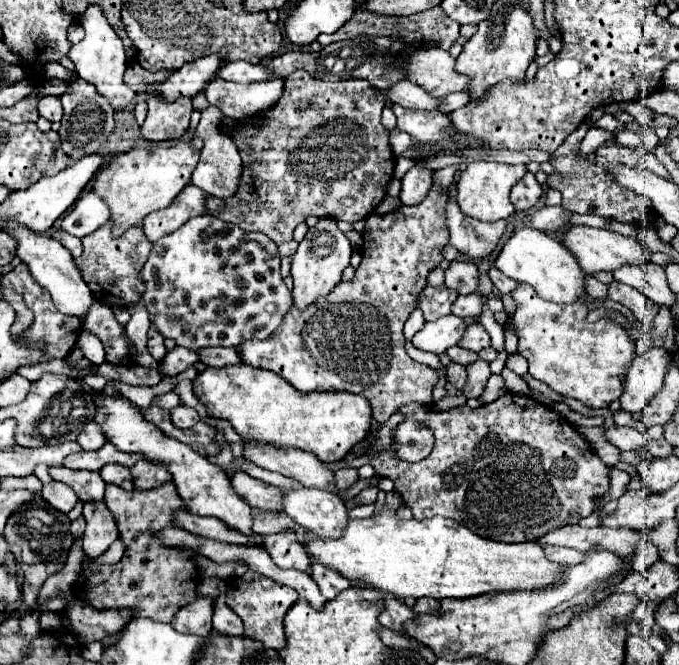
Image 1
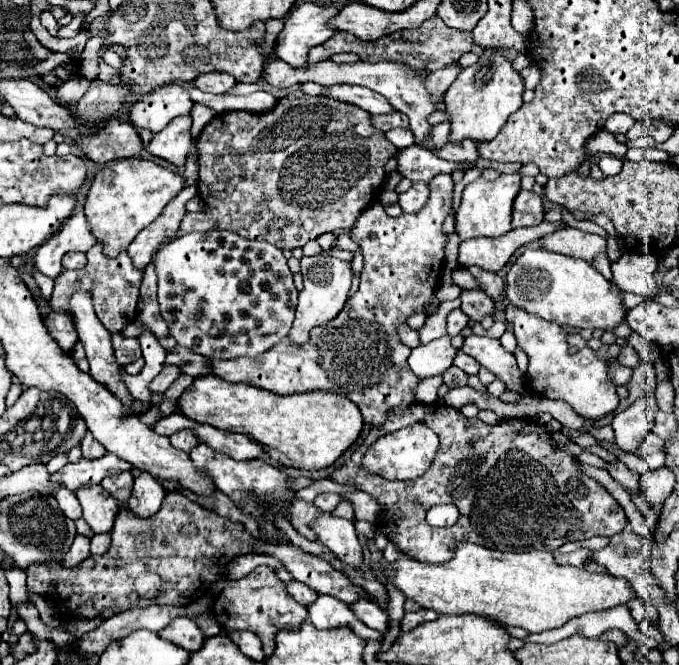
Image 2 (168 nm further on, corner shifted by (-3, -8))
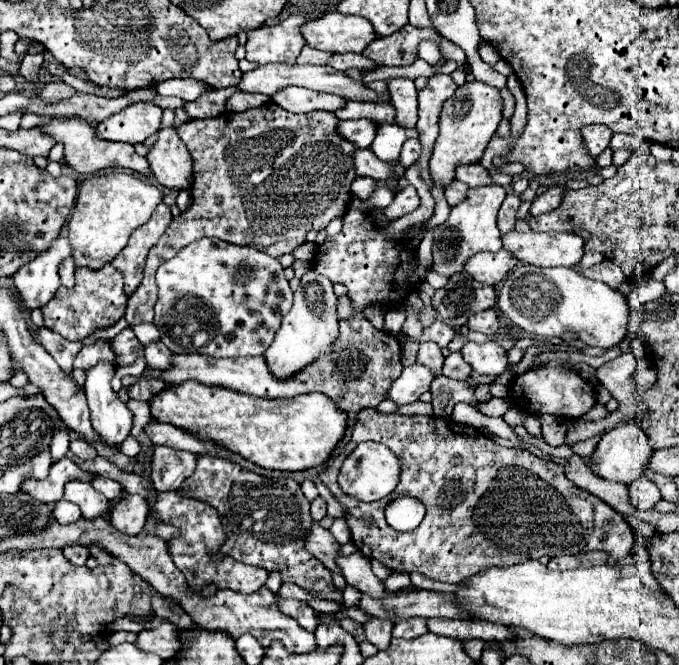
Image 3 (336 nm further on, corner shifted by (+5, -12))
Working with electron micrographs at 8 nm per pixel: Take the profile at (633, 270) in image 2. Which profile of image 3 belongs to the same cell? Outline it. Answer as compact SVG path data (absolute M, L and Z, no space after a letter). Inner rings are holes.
M604 260L604 262L598 264L598 266L592 266L592 268L588 268L588 270L578 270L578 272L582 272L586 278L600 280L600 282L608 284L608 286L614 288L614 290L618 290L618 286L626 280L622 268L620 268L618 264L614 264L614 262L610 262L610 260Z

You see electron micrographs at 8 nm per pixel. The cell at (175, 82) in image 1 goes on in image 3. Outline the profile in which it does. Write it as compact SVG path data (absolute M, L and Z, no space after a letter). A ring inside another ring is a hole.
M134 102L122 112L100 122L96 132L100 132L100 138L138 144L158 132L162 124L162 112L164 110L154 102Z

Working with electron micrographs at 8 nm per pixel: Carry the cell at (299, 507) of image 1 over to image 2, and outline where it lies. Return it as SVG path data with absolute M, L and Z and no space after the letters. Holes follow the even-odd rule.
M328 512L314 520L312 530L318 534L318 540L328 546L338 560L352 568L362 566L362 546L358 542L354 524L344 518L336 518Z

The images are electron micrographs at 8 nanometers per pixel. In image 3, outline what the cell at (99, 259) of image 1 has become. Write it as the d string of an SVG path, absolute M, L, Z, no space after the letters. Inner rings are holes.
M106 264L100 270L76 268L76 286L74 288L60 286L54 298L40 310L46 328L58 332L66 340L84 340L92 332L108 328L114 322L118 322L126 312L126 302L128 296L124 292L124 276L112 264Z

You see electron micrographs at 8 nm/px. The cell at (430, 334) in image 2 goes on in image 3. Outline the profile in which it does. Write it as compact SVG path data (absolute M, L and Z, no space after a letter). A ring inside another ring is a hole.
M420 342L418 362L430 366L432 372L436 372L436 376L440 376L440 368L442 368L442 362L444 362L440 346L434 344L434 342Z

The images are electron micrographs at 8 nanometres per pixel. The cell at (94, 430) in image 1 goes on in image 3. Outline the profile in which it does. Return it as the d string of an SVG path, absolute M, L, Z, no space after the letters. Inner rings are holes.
M74 440L74 442L70 442L70 450L80 458L80 460L92 460L92 458L96 458L98 454L96 454L96 448L90 444L90 442L84 442L84 440Z

